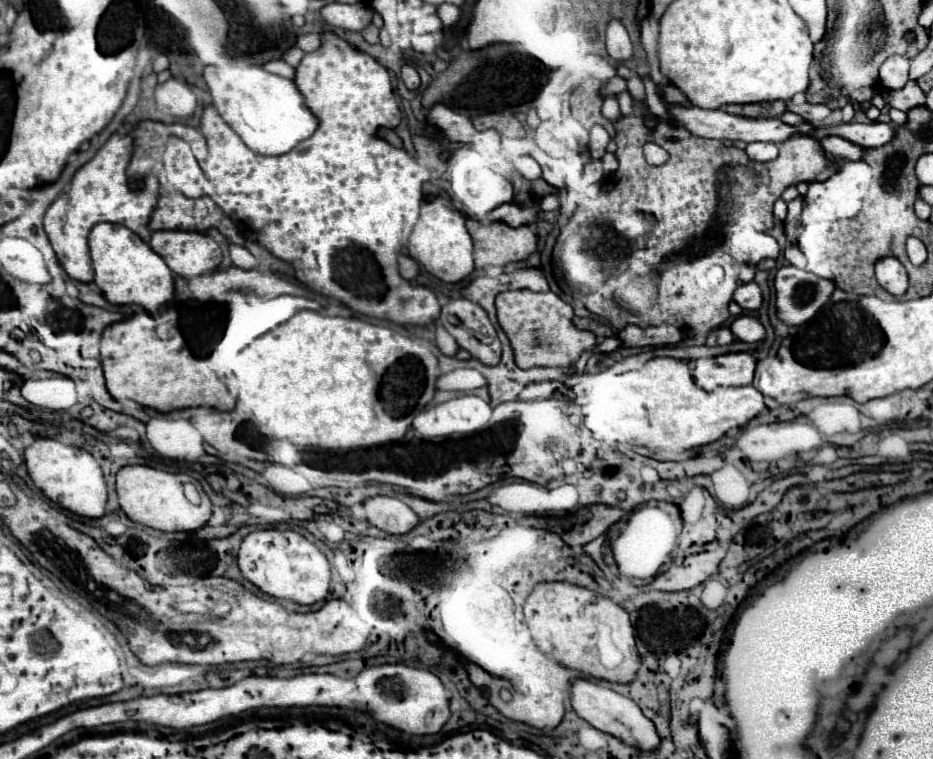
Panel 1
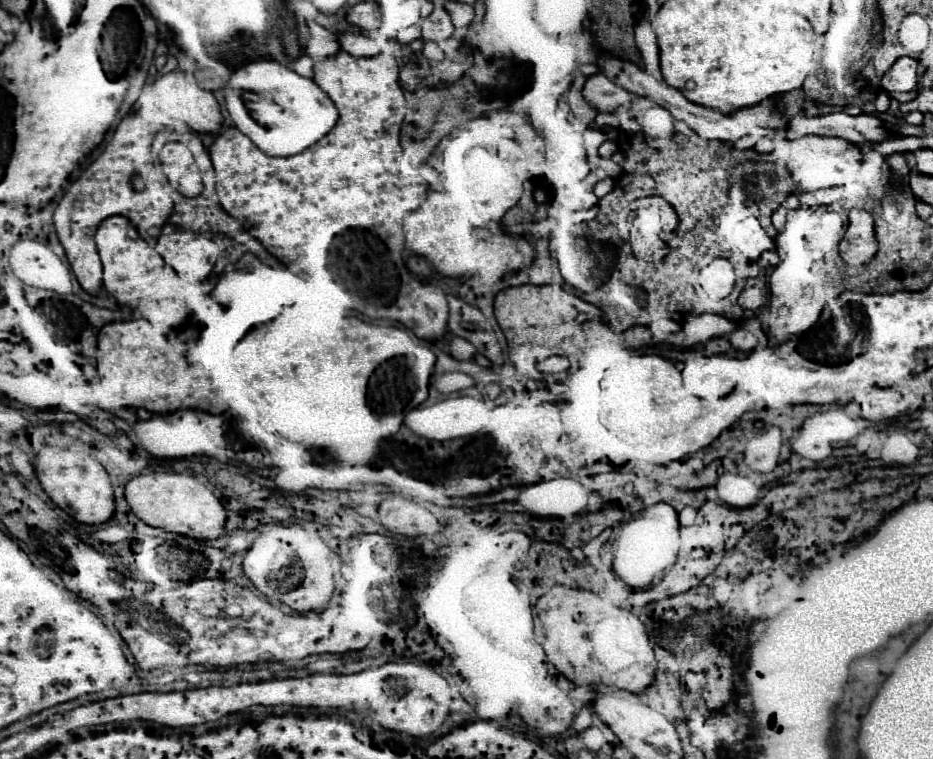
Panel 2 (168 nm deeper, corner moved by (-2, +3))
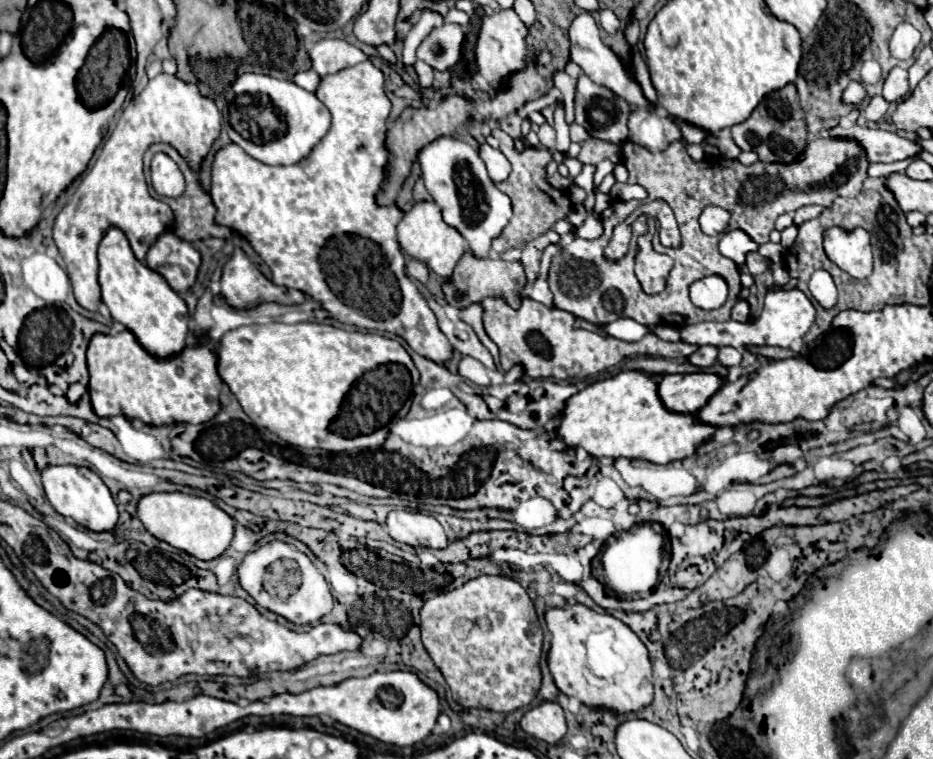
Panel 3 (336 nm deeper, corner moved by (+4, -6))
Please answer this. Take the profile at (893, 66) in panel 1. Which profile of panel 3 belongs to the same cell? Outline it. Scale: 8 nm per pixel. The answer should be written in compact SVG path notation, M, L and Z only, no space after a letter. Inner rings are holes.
M894 67L890 73L888 73L888 77L886 77L886 81L884 81L884 93L882 93L882 97L886 99L886 101L900 101L906 93L908 93L908 71L906 69L900 69L900 67Z

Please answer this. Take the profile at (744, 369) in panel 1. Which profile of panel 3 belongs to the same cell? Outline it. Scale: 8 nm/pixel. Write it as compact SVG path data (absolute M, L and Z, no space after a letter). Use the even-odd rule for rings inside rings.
M712 373L664 375L658 383L658 397L672 413L696 413L720 389L722 379Z

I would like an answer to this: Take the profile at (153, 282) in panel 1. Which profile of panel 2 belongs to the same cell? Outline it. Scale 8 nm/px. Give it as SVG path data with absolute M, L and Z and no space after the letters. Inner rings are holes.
M108 216L96 228L94 242L104 268L104 286L120 304L136 306L152 326L160 330L174 328L188 312L182 280L144 238L132 240L128 236L128 224L122 216Z

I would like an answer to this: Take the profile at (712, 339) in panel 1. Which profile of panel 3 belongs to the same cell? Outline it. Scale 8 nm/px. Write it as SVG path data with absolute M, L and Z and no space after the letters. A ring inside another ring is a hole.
M702 345L696 349L696 353L688 355L688 363L696 365L696 367L710 367L716 363L716 355L718 355L718 347L714 345Z

